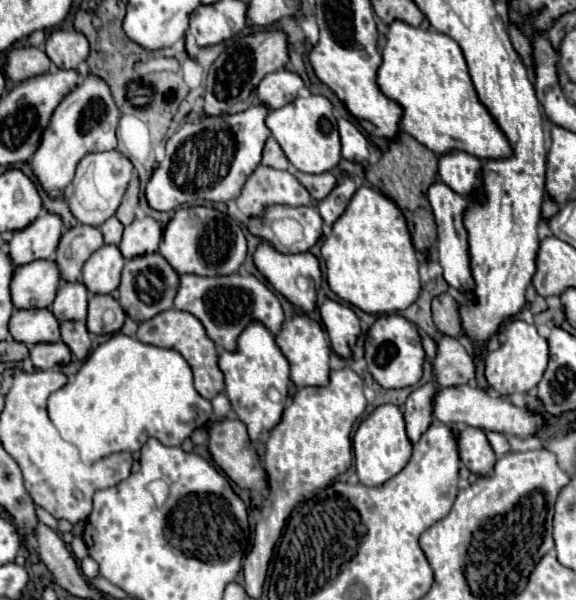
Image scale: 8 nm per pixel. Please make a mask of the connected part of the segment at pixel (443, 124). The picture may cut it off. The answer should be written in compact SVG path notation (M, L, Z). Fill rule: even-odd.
M402 20L388 26L376 84L384 96L400 104L400 126L434 154L464 150L480 160L508 158L510 144L488 110L480 104L460 46L436 30L414 28Z

